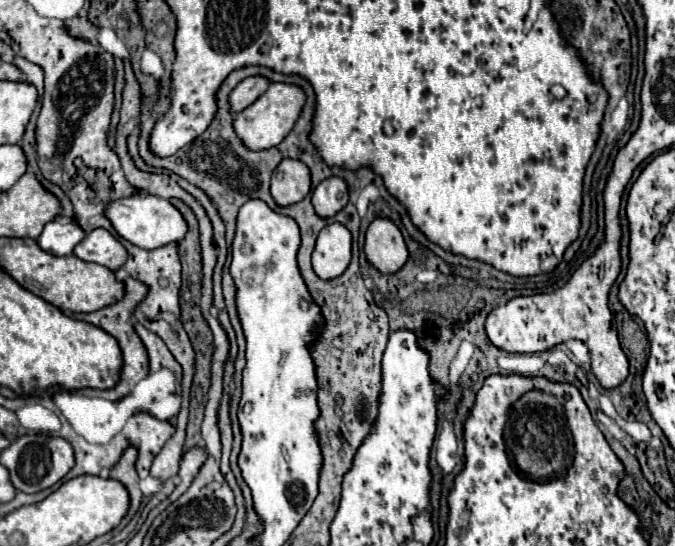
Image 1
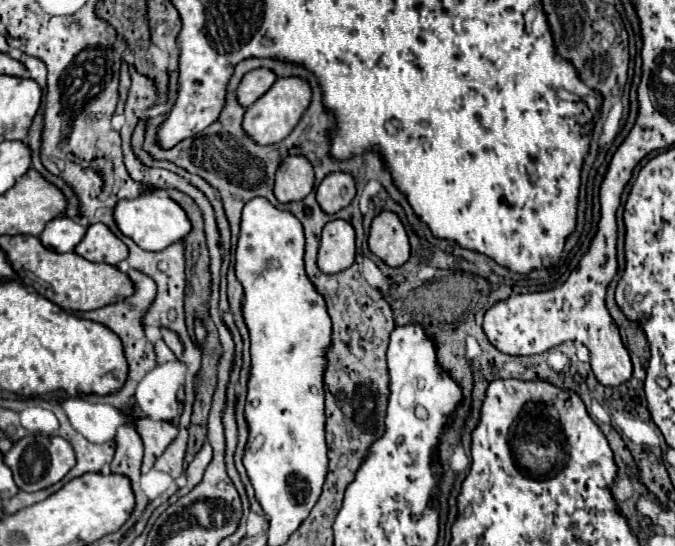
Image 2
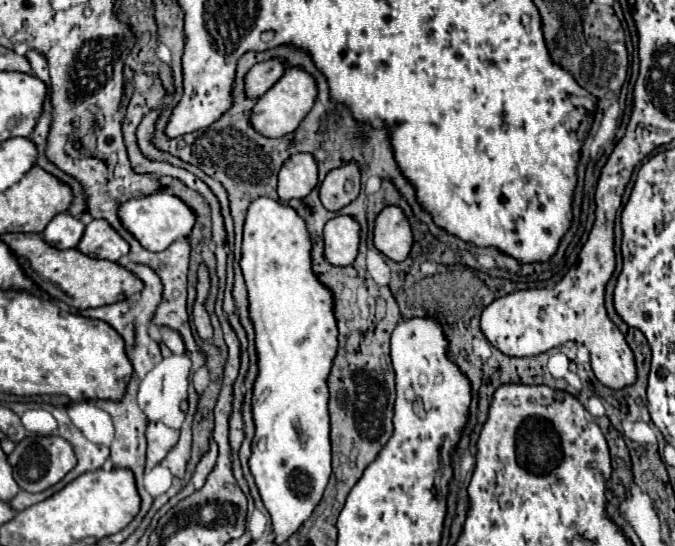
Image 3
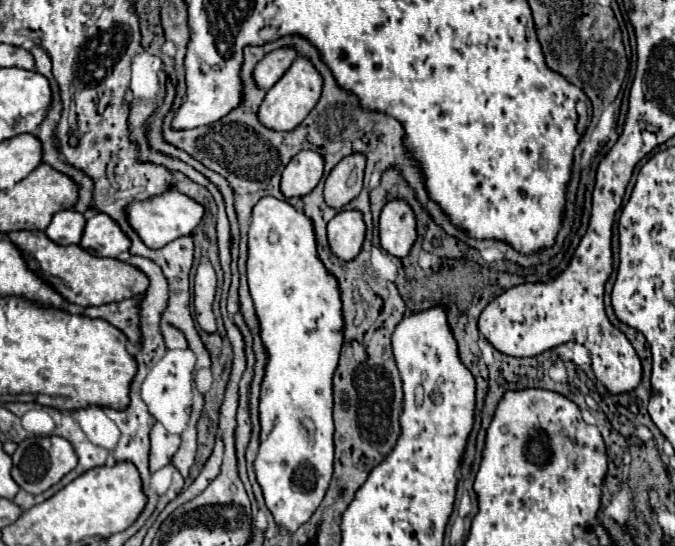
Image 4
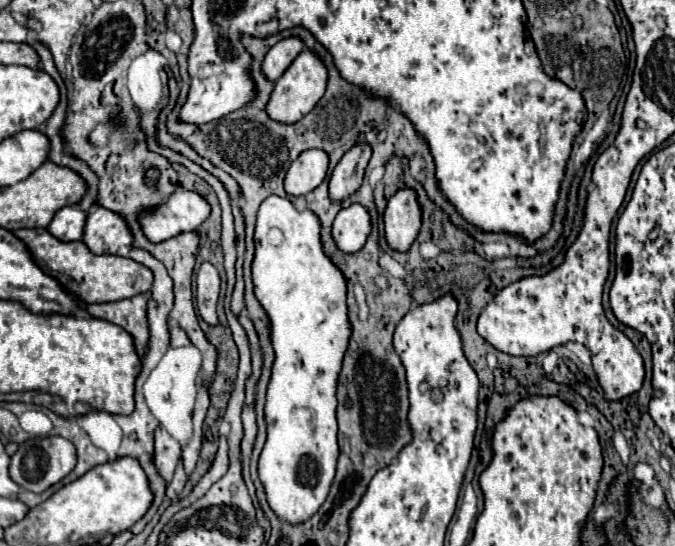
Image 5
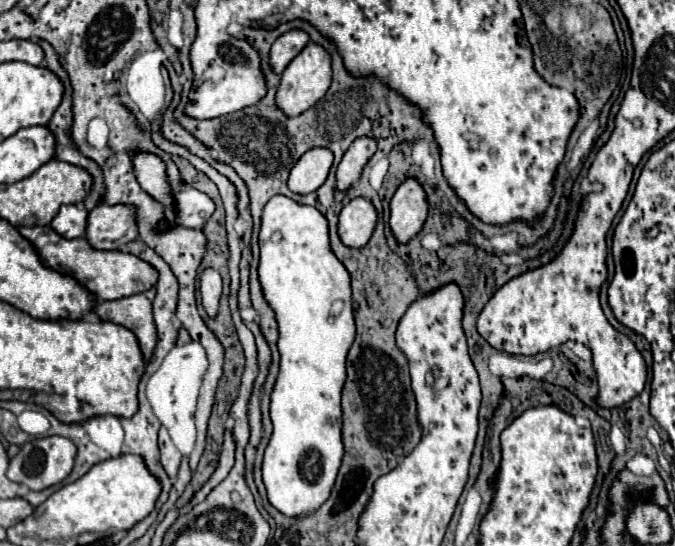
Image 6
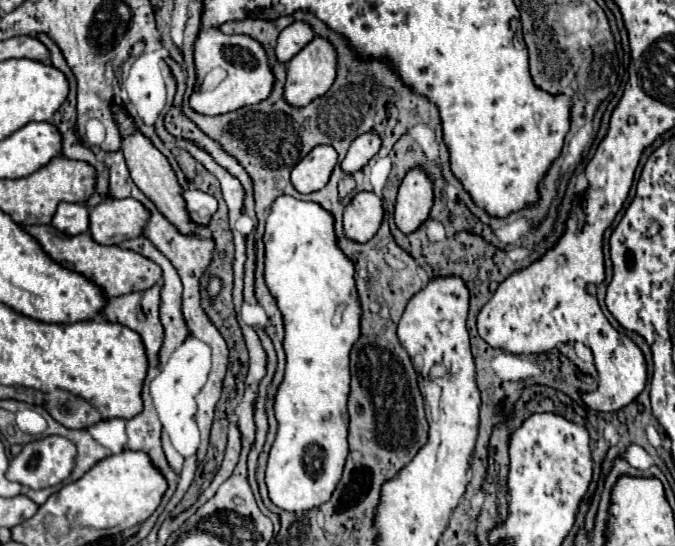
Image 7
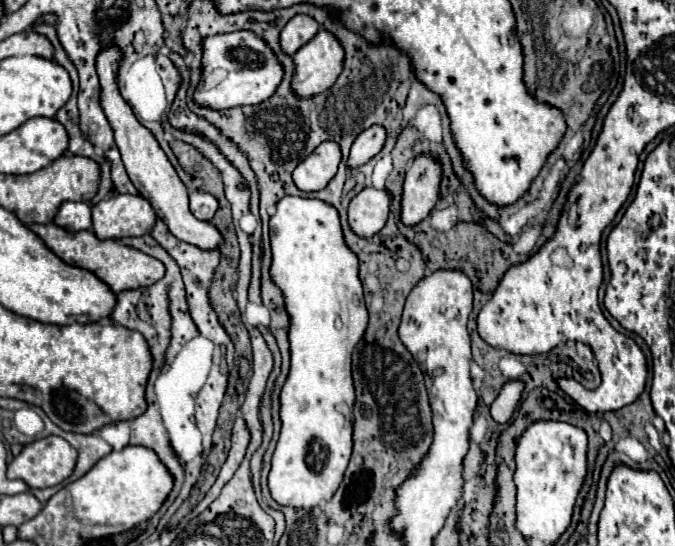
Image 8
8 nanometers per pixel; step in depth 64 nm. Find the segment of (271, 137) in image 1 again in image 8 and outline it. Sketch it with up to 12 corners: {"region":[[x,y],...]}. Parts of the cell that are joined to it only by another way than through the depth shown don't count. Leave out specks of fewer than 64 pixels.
{"region":[[332,32],[294,54],[292,88],[308,98],[328,90],[344,68]]}

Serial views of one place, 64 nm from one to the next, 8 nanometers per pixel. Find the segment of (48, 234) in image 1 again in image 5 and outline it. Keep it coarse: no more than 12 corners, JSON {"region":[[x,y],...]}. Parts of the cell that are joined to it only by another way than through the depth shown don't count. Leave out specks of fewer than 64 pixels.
{"region":[[56,212],[48,230],[58,240],[82,240],[86,212]]}

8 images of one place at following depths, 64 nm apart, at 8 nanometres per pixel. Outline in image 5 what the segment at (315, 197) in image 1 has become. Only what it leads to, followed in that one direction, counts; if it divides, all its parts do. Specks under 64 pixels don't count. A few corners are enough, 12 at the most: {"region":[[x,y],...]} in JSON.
{"region":[[354,144],[330,176],[330,198],[342,202],[360,188],[372,148]]}

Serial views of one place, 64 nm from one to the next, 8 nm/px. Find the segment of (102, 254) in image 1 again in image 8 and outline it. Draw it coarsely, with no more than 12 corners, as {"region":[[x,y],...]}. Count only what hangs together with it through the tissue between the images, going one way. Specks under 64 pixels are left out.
{"region":[[114,194],[92,208],[102,240],[144,236],[156,212],[140,194]]}

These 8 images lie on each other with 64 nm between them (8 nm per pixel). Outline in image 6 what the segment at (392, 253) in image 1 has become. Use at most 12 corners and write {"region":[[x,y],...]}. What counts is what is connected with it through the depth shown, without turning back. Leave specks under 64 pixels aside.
{"region":[[408,178],[390,202],[398,242],[416,236],[428,216],[428,198]]}

